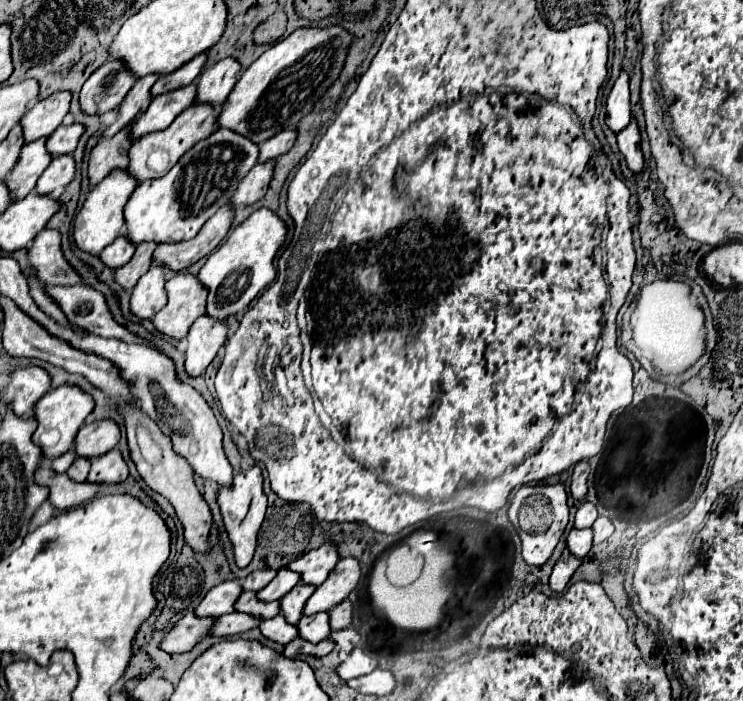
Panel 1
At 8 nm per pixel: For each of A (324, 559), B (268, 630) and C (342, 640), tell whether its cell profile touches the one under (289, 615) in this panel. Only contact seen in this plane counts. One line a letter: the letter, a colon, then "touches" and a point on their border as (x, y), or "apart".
A: touches (307, 584)
B: touches (285, 620)
C: apart

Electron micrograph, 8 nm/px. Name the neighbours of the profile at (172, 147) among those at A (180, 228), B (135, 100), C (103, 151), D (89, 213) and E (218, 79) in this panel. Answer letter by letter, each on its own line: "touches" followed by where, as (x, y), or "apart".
A: touches (179, 159)
B: apart
C: touches (127, 154)
D: touches (131, 176)
E: touches (207, 104)

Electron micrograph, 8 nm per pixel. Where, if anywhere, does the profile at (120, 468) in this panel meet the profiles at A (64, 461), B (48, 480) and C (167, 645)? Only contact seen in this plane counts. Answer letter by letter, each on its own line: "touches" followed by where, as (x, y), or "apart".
A: apart
B: touches (92, 484)
C: apart

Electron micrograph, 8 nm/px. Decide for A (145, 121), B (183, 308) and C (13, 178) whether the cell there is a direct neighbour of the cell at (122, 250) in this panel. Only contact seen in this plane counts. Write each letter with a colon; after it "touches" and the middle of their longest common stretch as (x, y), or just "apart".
A: apart
B: apart
C: apart

